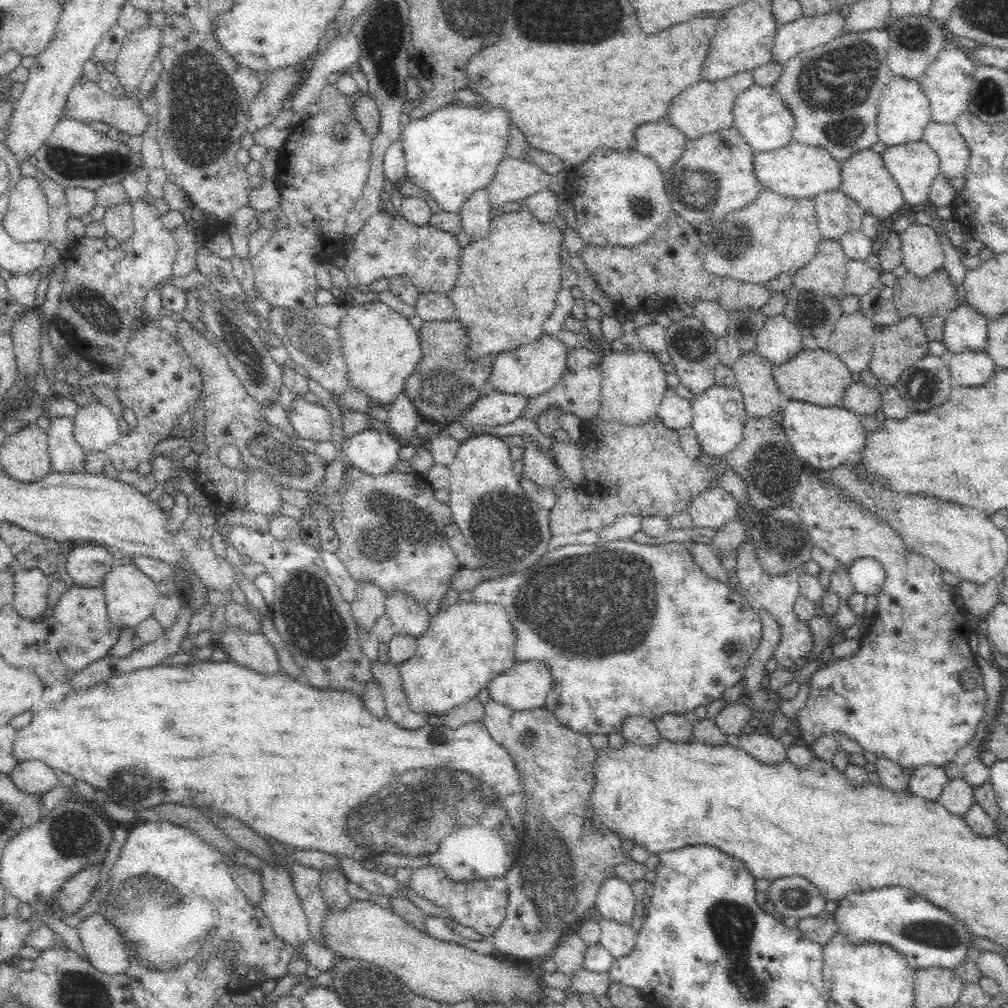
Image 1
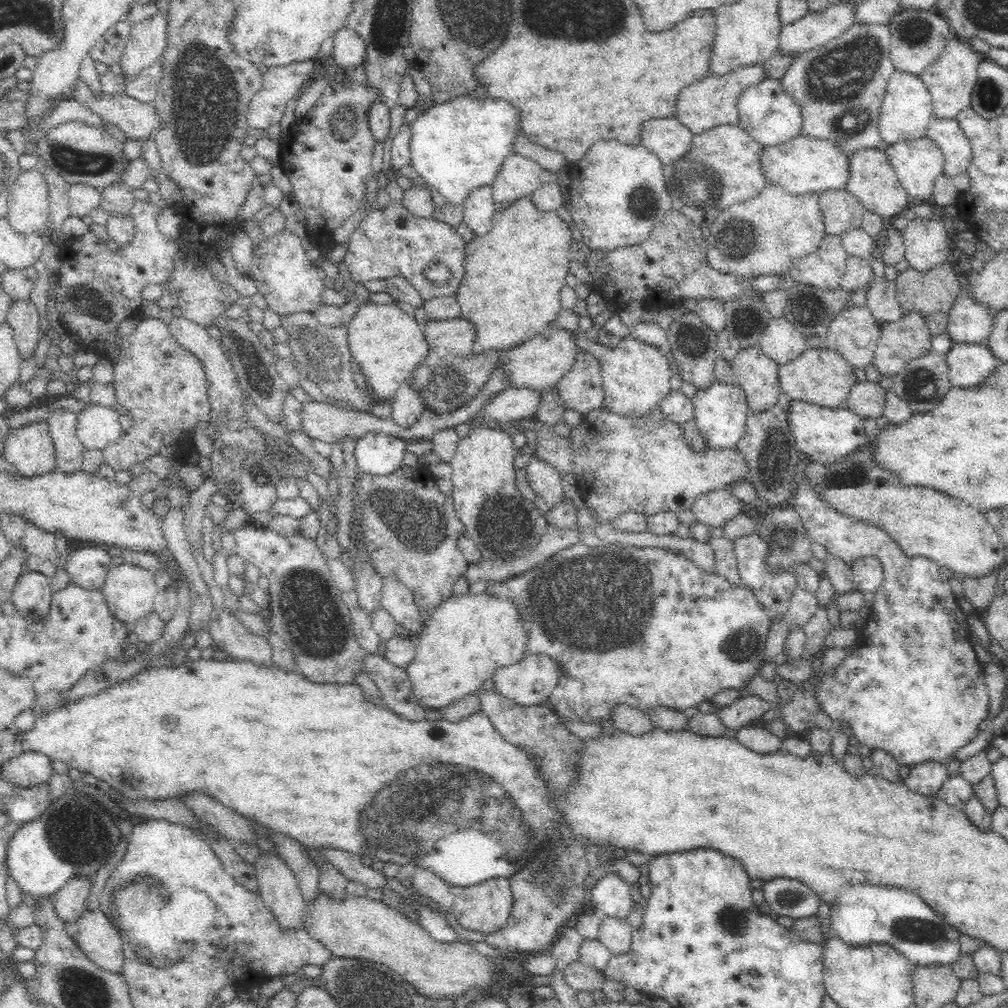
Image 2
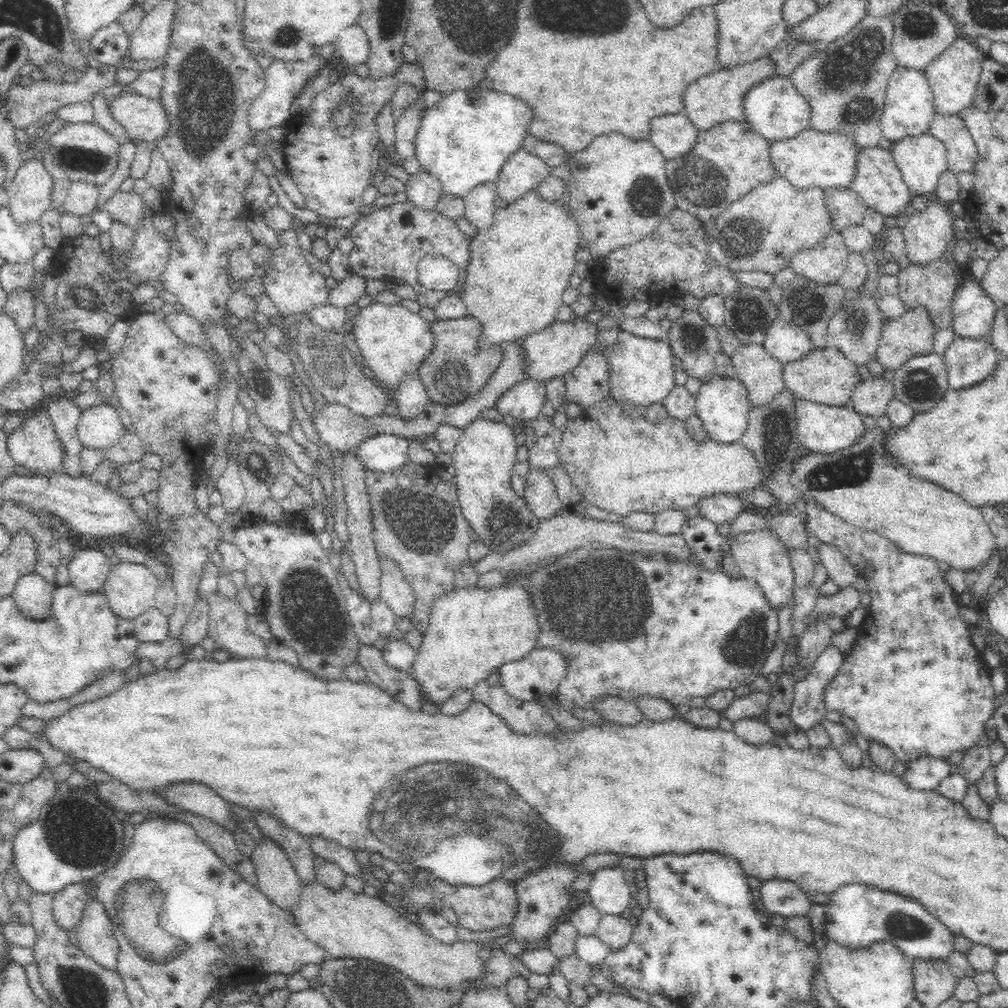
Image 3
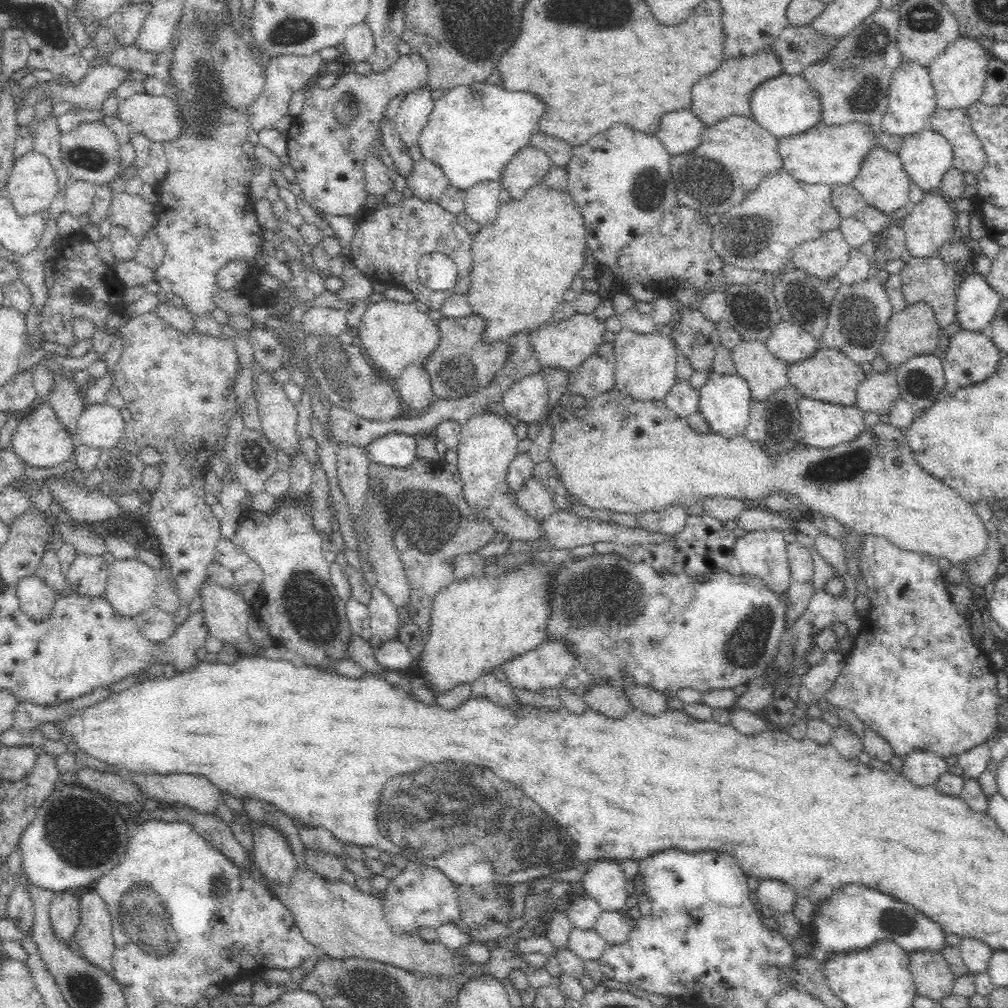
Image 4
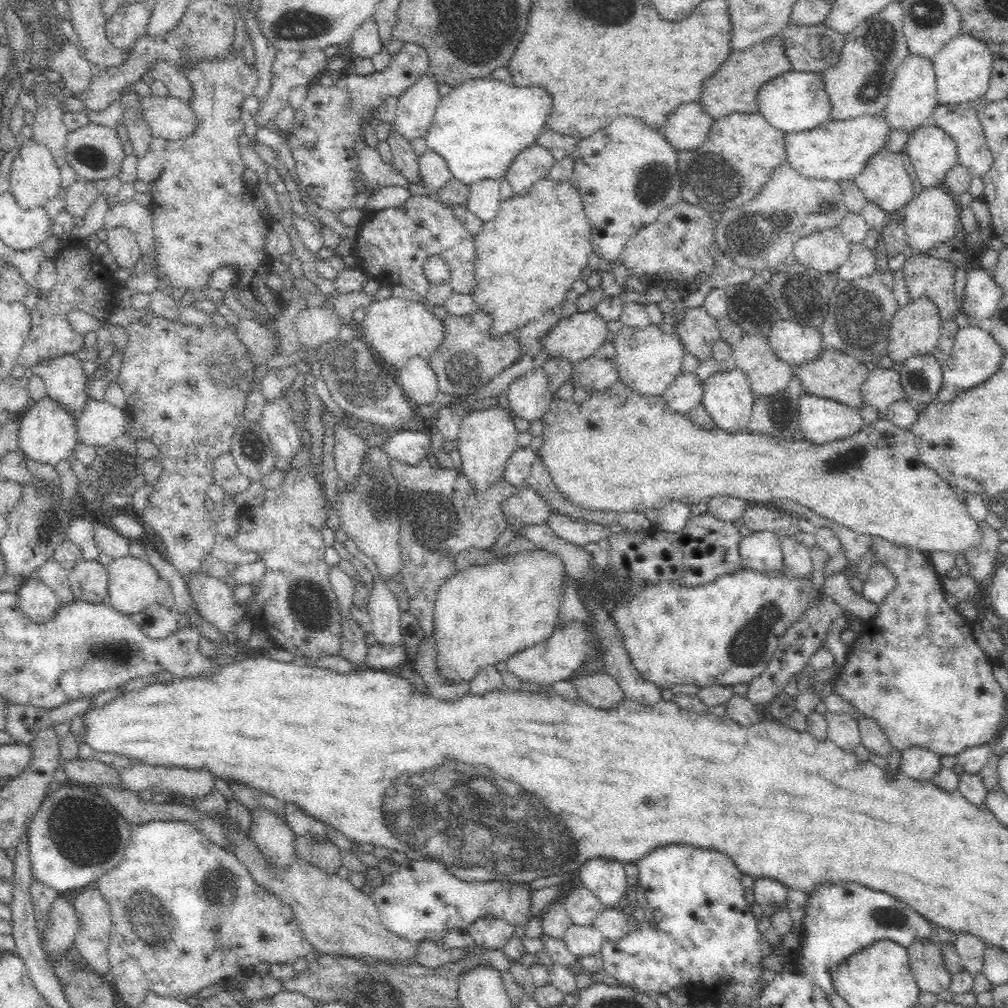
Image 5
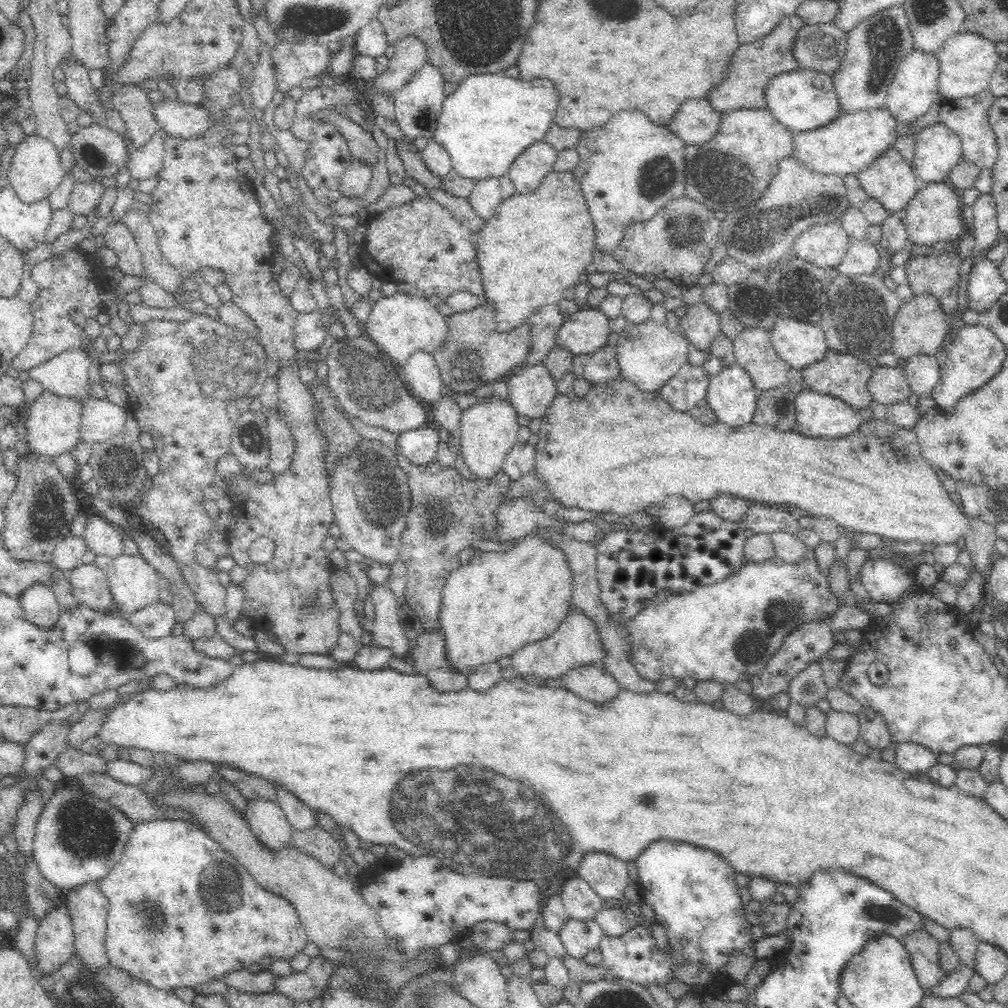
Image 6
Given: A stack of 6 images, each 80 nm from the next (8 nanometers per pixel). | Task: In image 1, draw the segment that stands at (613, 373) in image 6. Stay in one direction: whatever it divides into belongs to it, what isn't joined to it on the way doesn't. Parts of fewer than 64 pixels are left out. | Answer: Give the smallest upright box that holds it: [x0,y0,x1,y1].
[523,348,602,420]

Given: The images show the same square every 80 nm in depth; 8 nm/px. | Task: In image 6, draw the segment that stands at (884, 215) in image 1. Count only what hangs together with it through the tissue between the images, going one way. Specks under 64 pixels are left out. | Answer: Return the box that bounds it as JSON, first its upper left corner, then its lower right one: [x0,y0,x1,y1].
[857,148,921,214]

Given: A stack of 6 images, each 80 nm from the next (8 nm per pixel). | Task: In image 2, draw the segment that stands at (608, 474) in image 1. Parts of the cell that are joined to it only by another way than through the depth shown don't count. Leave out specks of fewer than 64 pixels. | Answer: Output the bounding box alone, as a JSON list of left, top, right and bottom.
[566,402,752,521]

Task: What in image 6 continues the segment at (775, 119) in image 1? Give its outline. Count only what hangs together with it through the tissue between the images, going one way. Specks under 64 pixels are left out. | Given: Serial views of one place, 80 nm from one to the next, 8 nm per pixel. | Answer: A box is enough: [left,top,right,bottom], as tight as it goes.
[767,67,844,131]

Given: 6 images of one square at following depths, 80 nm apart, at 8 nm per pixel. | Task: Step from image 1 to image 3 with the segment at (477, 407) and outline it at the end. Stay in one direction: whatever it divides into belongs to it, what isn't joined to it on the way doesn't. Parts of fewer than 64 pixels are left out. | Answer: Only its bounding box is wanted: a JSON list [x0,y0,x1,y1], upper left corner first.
[496,376,546,422]

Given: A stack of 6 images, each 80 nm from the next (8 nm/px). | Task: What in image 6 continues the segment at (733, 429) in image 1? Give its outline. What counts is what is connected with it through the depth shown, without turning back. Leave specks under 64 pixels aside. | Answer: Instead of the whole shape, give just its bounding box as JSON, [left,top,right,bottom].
[705,362,759,426]

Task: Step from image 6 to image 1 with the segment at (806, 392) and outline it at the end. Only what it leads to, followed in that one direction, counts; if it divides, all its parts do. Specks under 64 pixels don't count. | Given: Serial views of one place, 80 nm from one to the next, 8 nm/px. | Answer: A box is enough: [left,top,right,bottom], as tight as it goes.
[783,400,867,468]

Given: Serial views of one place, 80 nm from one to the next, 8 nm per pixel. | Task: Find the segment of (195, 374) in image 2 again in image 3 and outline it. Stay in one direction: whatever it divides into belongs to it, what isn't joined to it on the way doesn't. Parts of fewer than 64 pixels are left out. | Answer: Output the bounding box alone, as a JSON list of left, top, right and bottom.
[103,312,228,637]

